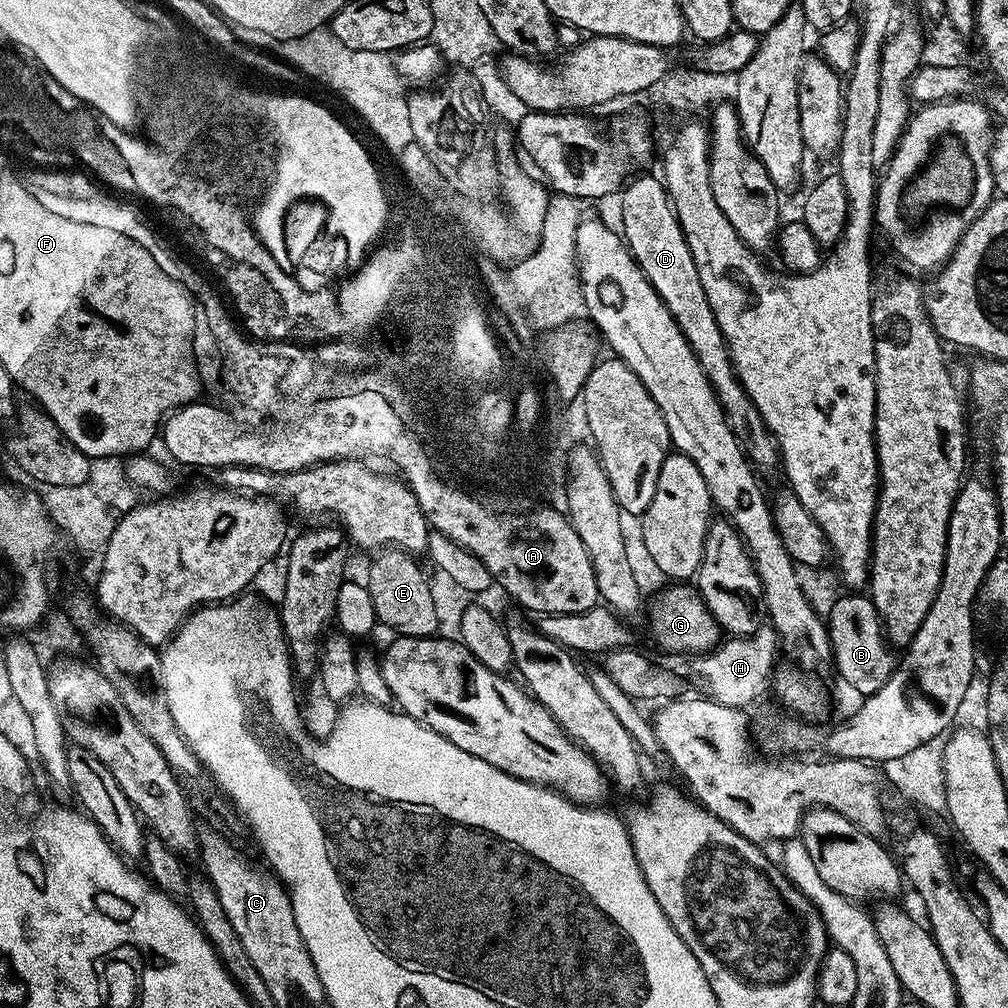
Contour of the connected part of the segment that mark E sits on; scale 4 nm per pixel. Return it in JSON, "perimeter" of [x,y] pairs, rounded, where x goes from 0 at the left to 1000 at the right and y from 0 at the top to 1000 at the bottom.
{"perimeter":[[[388,542],[374,547],[365,563],[363,582],[367,597],[371,597],[371,609],[378,620],[398,631],[432,632],[437,623],[437,611],[433,608],[433,595],[429,592],[429,583],[421,572],[419,564],[413,561],[414,553],[396,544]]]}

